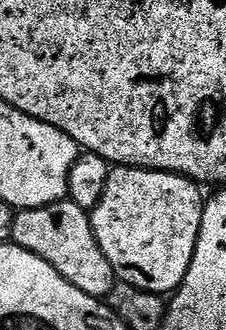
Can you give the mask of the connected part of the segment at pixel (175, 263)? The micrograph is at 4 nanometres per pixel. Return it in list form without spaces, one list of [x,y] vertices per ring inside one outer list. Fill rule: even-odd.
[[[112,166],[109,173],[109,181],[105,181],[105,193],[94,211],[90,212],[90,217],[91,228],[97,237],[97,245],[101,245],[101,253],[105,253],[109,265],[113,265],[118,282],[128,283],[137,289],[145,289],[149,293],[157,293],[164,297],[170,296],[179,290],[180,285],[185,281],[185,273],[189,273],[189,265],[193,261],[193,253],[195,252],[197,237],[201,229],[201,217],[203,216],[203,205],[205,202],[203,191],[204,188],[200,184],[196,183],[194,179],[187,178],[186,175],[169,173],[168,171],[154,171],[153,169],[145,169],[144,167]]]

